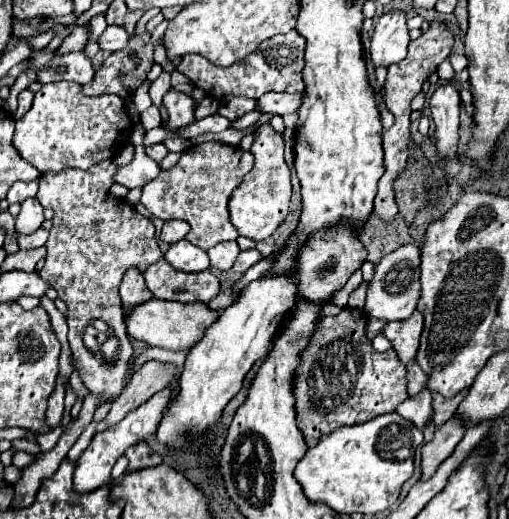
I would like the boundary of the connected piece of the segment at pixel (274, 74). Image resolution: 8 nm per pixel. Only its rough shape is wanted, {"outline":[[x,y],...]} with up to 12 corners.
{"outline":[[304,38],[264,40],[234,66],[198,54],[176,66],[210,98],[302,92]]}

